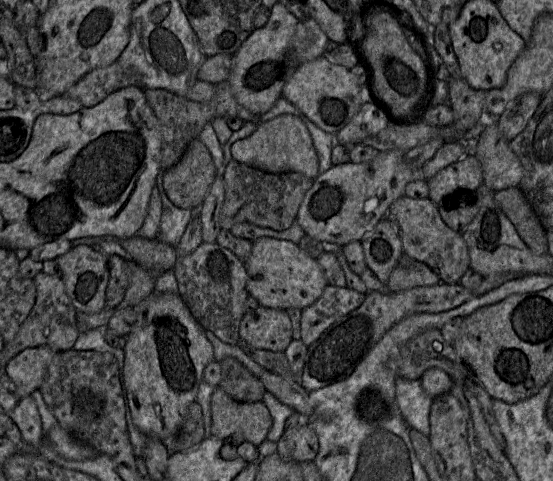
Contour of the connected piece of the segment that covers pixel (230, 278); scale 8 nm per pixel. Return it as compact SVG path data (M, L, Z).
M202 242L190 254L177 258L173 272L178 284L178 294L202 328L213 332L224 343L238 344L239 325L249 295L244 262L216 242Z

